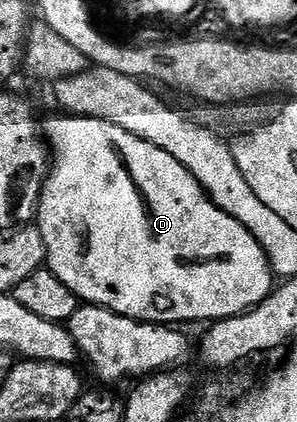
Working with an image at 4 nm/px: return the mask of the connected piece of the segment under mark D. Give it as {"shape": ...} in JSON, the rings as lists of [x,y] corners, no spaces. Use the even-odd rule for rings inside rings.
{"shape":[[[60,116],[51,118],[43,125],[43,137],[51,150],[51,157],[53,153],[53,170],[50,171],[49,178],[41,189],[41,198],[37,201],[35,227],[43,235],[47,268],[56,277],[63,279],[63,283],[67,283],[67,287],[75,291],[78,299],[91,305],[102,305],[104,309],[136,321],[181,327],[184,326],[184,321],[212,323],[240,313],[248,313],[269,297],[275,288],[275,274],[263,247],[259,247],[259,243],[249,234],[247,227],[243,227],[243,223],[231,219],[231,215],[224,213],[206,195],[204,187],[197,182],[195,175],[191,175],[191,171],[187,171],[187,167],[183,167],[183,163],[179,163],[179,159],[171,159],[167,151],[131,135],[131,131],[123,131],[123,127],[115,127],[115,123],[107,123],[98,117]]]}

